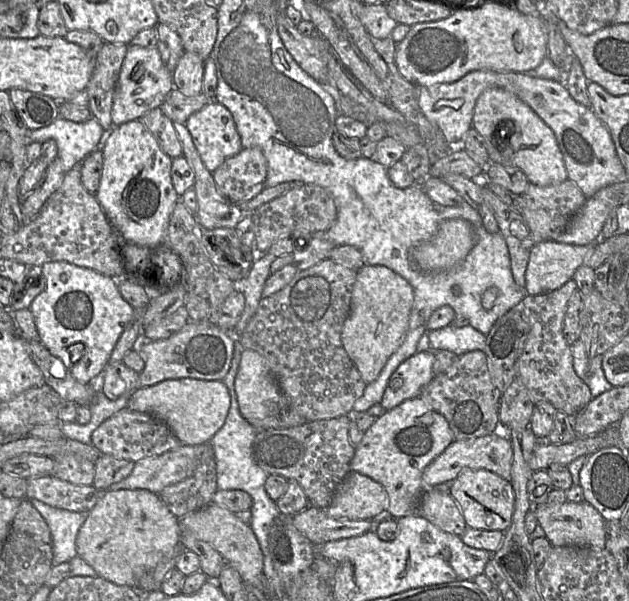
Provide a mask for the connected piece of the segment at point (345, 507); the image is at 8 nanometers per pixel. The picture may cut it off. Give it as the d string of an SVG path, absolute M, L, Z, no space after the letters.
M351 471L338 486L326 512L335 519L373 520L387 508L384 487L366 475Z

